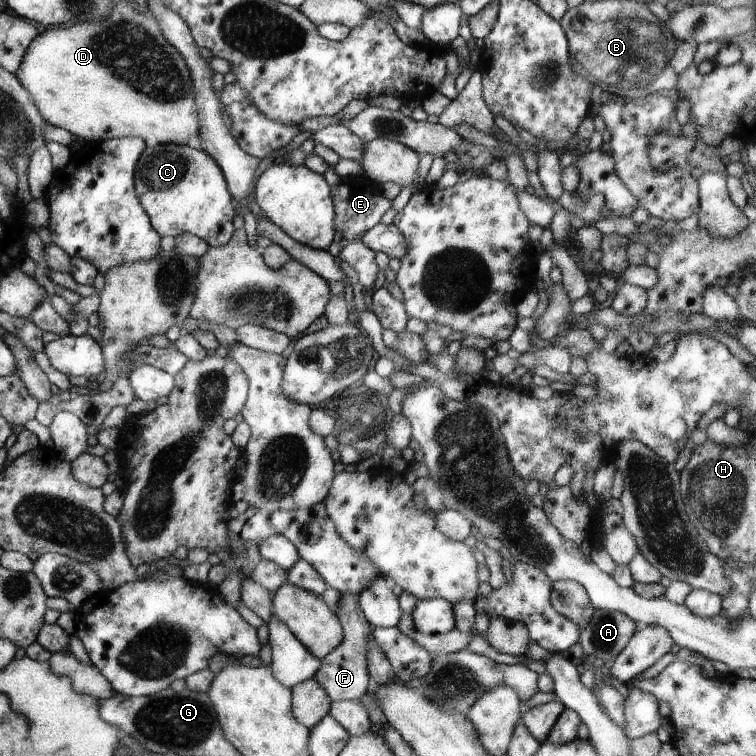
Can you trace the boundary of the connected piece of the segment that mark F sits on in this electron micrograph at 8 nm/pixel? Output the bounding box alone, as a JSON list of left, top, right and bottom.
[315,592,371,702]

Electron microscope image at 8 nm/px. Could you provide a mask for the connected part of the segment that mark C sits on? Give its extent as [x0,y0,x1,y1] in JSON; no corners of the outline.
[135,144,235,247]

